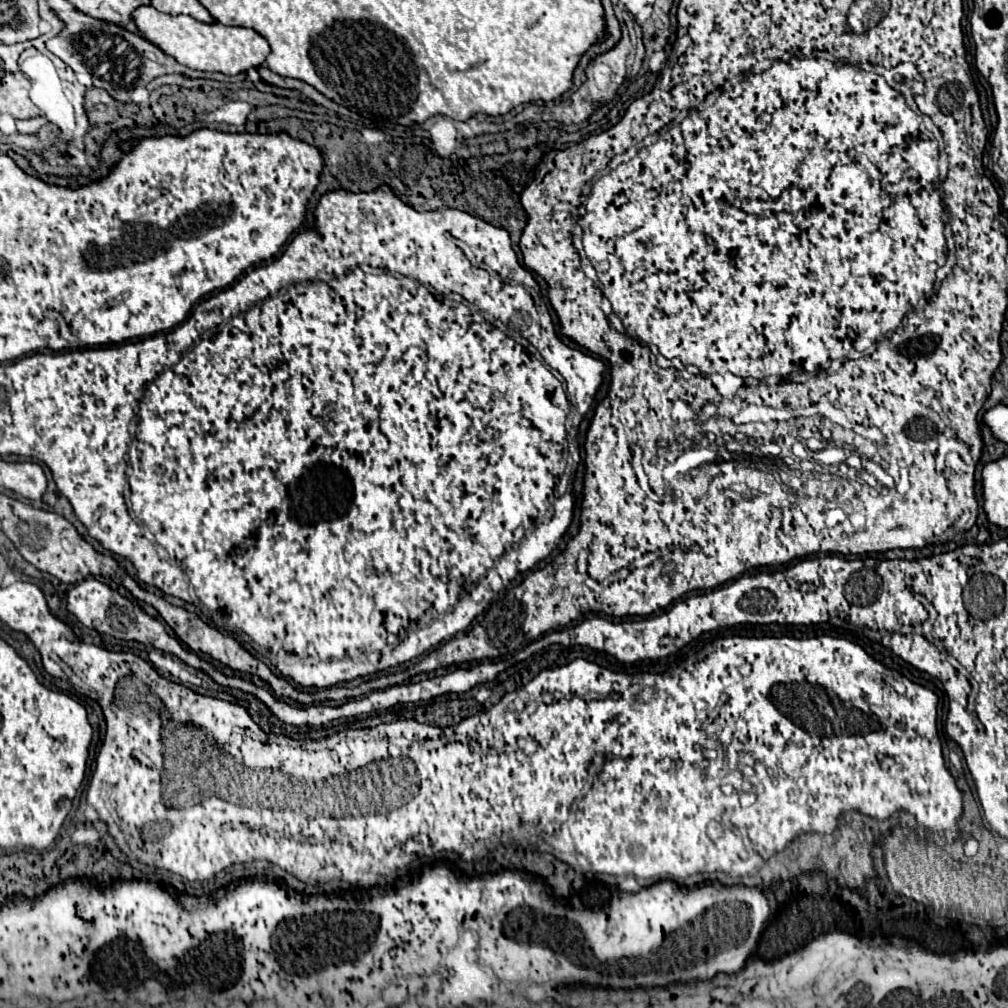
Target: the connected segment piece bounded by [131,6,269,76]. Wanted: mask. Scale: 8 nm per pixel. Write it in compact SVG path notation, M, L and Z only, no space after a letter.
M139 6L135 14L131 14L135 28L155 46L159 46L165 54L173 56L177 62L203 72L223 72L223 74L239 74L249 68L257 68L265 62L269 54L269 44L263 36L259 36L251 28L243 26L225 26L221 22L199 22L191 16L173 16L167 12L159 12L153 6Z

